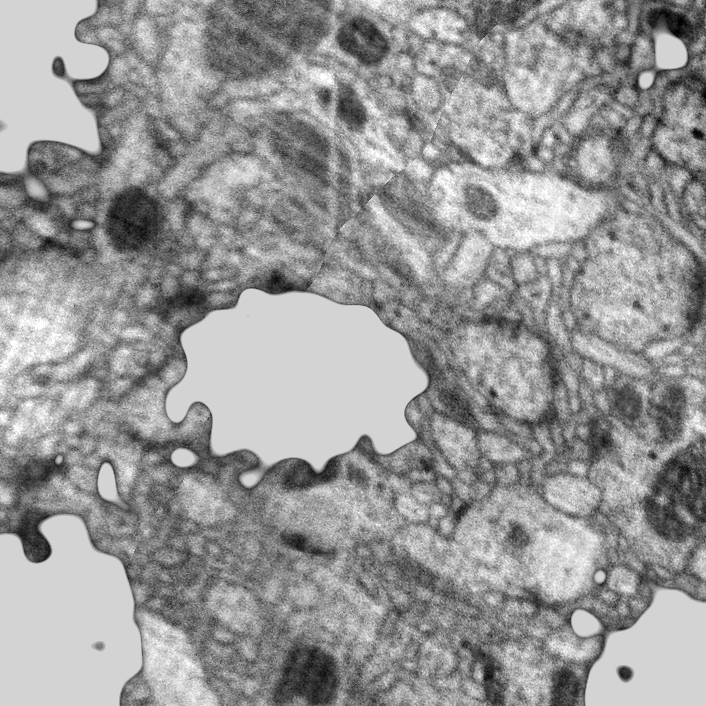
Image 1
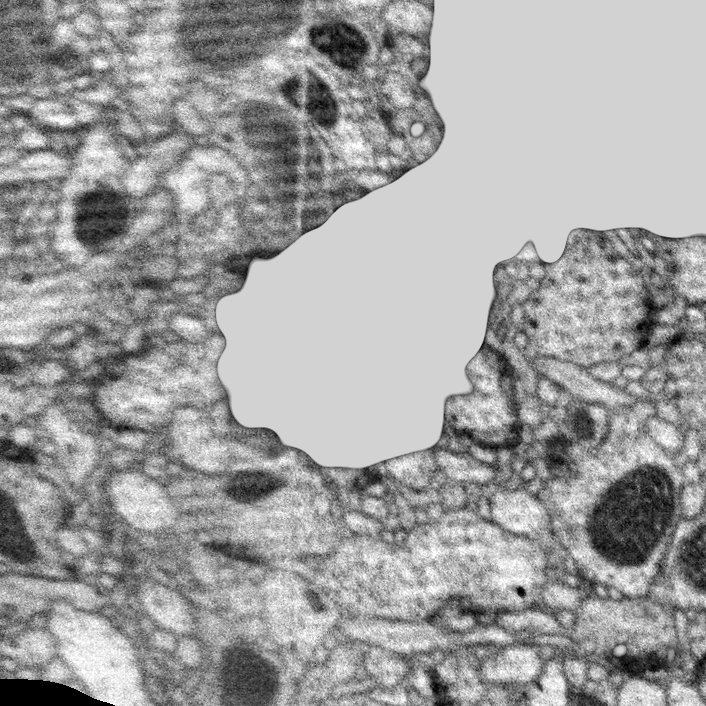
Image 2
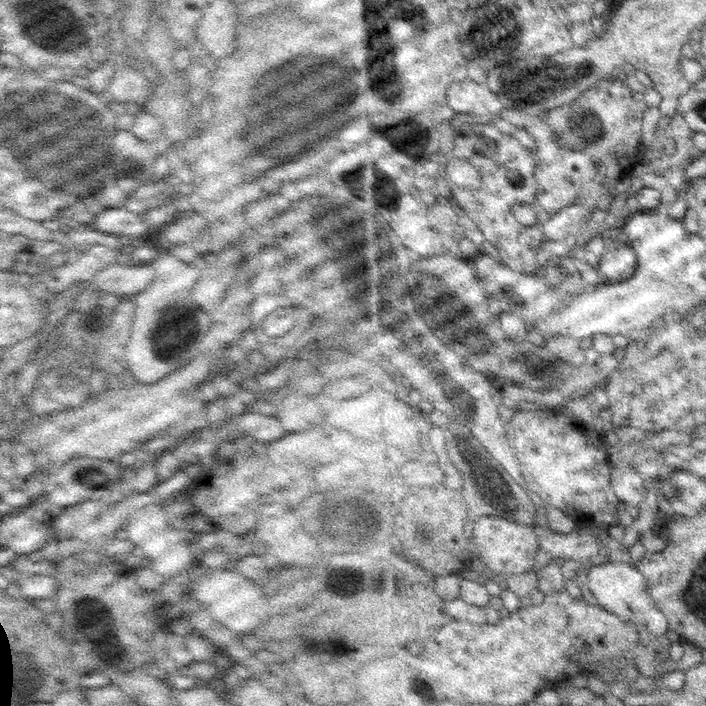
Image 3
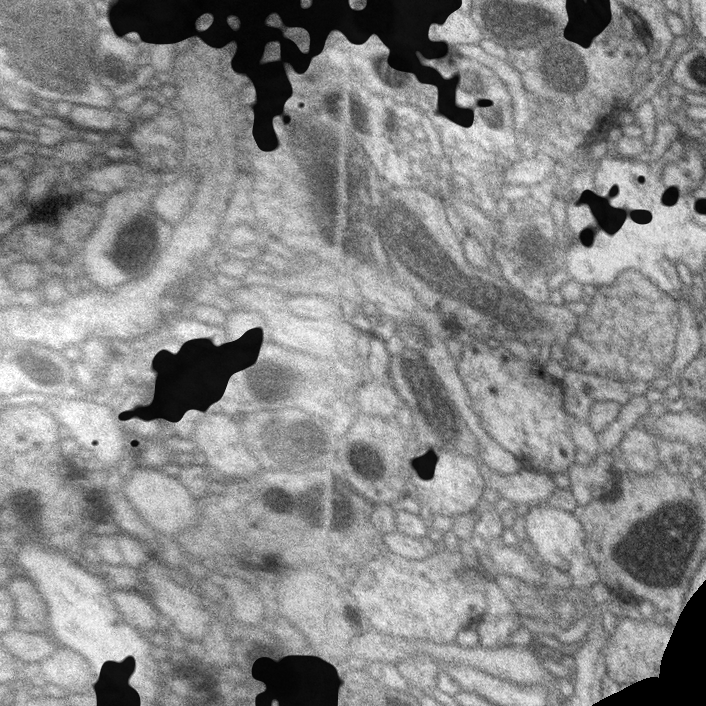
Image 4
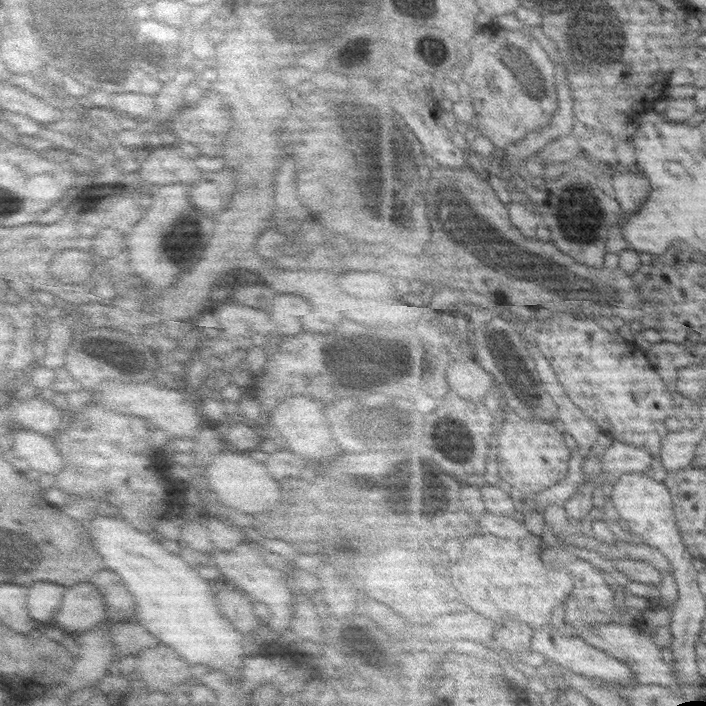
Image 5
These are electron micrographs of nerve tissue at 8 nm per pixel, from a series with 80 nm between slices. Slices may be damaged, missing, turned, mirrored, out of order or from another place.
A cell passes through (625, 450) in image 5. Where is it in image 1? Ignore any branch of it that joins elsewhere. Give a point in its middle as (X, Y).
(500, 449)

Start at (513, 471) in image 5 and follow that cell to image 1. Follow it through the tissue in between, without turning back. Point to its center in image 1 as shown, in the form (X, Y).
(458, 445)

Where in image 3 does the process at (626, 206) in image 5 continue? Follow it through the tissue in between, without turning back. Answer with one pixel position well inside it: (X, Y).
(619, 264)

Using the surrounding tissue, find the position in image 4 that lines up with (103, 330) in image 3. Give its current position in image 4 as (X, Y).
(67, 226)

